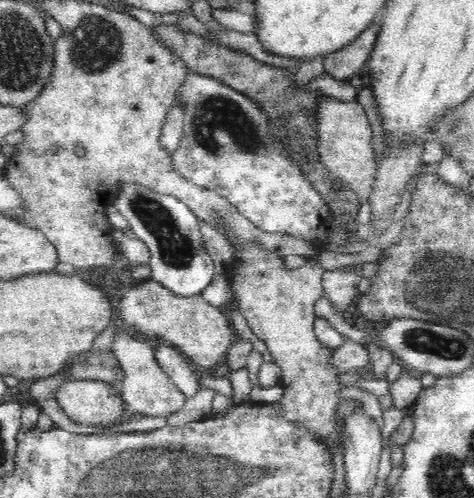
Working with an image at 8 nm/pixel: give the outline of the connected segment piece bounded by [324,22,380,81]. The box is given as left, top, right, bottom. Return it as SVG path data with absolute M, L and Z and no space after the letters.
M374 22L349 43L326 53L324 55L325 73L339 81L350 80L368 62L379 34L380 23Z

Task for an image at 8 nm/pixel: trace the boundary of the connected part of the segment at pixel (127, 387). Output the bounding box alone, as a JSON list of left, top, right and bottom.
[112,328,187,418]

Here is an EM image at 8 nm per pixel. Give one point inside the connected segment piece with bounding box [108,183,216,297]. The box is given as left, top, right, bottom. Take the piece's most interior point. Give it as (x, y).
(179, 260)

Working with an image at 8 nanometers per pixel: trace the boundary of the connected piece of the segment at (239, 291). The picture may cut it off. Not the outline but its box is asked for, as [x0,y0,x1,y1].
[213,221,346,458]

